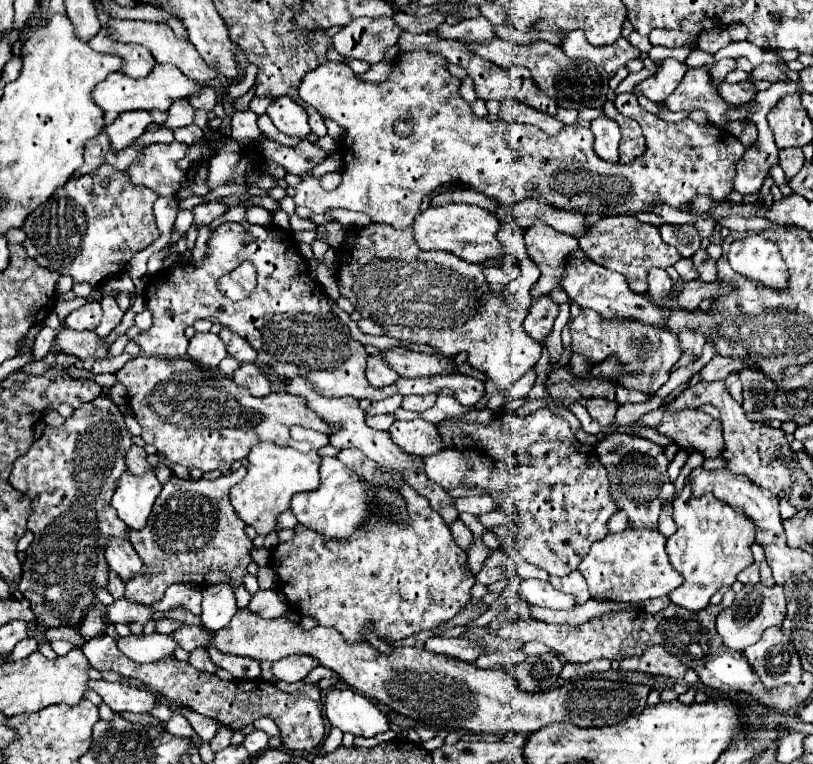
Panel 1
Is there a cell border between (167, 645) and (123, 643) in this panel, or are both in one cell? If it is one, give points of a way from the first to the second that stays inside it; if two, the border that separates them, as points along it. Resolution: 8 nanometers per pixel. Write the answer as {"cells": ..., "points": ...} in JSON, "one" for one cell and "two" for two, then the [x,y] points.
{"cells":"one","points":[[145,645]]}

